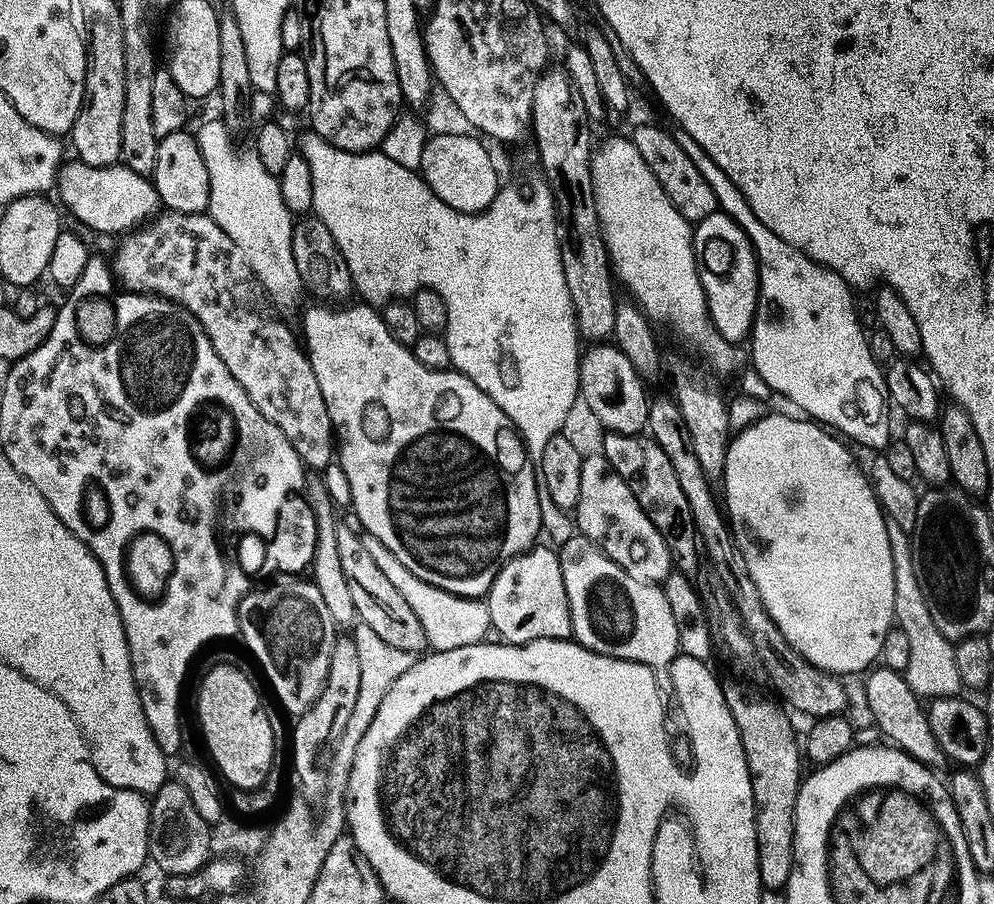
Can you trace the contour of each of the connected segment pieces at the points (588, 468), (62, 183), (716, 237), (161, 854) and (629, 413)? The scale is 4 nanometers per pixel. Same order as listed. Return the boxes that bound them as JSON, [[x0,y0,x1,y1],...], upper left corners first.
[[574,454,674,585],[59,162,162,238],[694,212,760,346],[149,780,212,876],[580,346,650,436]]

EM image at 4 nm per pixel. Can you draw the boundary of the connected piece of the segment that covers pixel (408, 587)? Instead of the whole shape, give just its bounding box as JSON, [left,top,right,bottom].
[364,535,493,652]

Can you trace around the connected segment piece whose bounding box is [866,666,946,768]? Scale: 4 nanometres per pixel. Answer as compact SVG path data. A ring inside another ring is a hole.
M879 667L869 673L866 684L868 706L883 734L895 747L931 768L945 764L946 757L934 738L929 724L927 709L910 687L907 677L886 667ZM878 670L878 671L877 671Z

